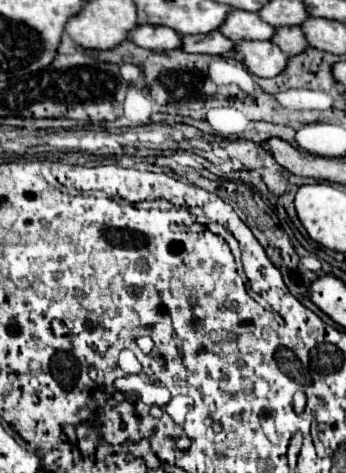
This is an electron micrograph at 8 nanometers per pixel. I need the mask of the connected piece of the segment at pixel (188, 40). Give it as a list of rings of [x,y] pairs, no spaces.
[[[211,31],[209,35],[185,35],[185,47],[181,49],[189,53],[227,55],[235,51],[235,43],[227,39],[221,31]]]

